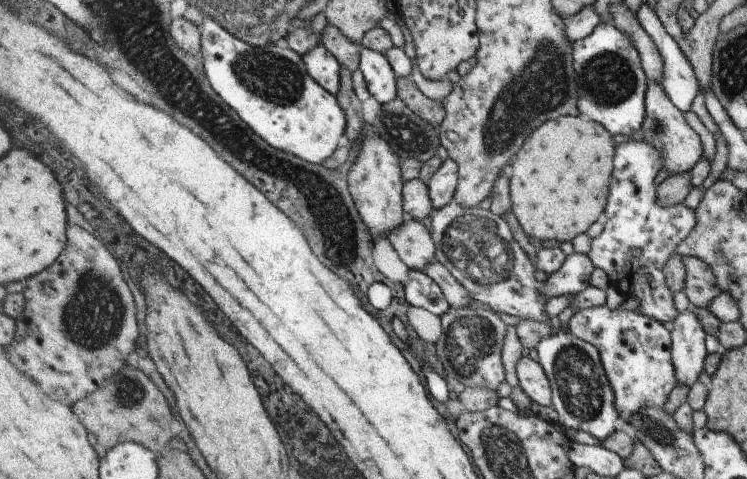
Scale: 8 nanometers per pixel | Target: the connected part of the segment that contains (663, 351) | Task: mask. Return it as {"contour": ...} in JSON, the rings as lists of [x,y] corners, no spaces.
{"contour":[[[604,304],[577,310],[569,325],[575,336],[593,343],[600,350],[621,419],[629,423],[640,410],[663,408],[667,404],[678,380],[672,361],[672,331],[661,321],[621,307],[611,309]]]}

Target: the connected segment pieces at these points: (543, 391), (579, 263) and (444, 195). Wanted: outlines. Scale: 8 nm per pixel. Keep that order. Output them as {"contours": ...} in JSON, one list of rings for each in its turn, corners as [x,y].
{"contours":[[[[521,357],[516,368],[520,387],[534,402],[544,407],[553,404],[553,389],[544,366],[533,358]]],[[[574,251],[566,256],[564,265],[543,282],[542,295],[551,300],[563,294],[579,294],[591,286],[595,269],[596,266],[588,254]]],[[[449,157],[429,181],[430,197],[435,209],[447,206],[456,195],[459,180],[459,164]]]]}

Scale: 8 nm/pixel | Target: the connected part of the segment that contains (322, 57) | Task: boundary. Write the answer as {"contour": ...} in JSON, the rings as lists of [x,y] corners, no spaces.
{"contour":[[[323,43],[317,45],[313,50],[309,50],[302,57],[306,61],[310,75],[319,84],[322,84],[327,92],[334,93],[337,96],[342,87],[343,67],[338,57],[329,52]]]}

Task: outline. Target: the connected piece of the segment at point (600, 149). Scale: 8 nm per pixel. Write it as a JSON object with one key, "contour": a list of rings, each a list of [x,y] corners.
{"contour":[[[565,116],[543,124],[537,132],[531,134],[531,140],[519,152],[517,162],[511,164],[513,171],[510,191],[513,212],[519,218],[525,232],[536,243],[543,240],[555,240],[558,243],[569,240],[587,232],[597,221],[602,221],[610,202],[611,180],[613,180],[616,144],[613,135],[607,132],[603,124],[588,120],[584,116]]]}

